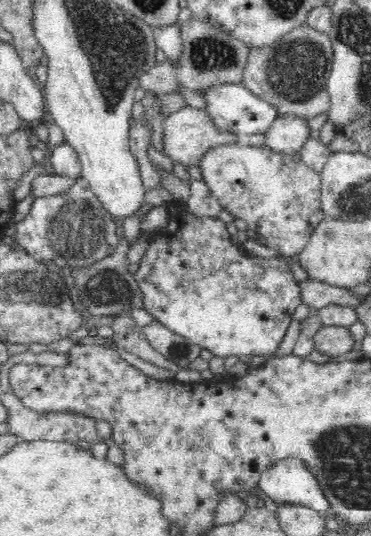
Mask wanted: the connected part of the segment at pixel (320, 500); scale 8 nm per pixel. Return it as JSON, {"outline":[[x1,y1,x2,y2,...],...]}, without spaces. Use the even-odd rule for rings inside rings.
{"outline":[[285,458,260,474,257,491,269,496,276,505,297,504,322,514,330,513,329,502,318,487,318,480,306,470,305,462]]}

